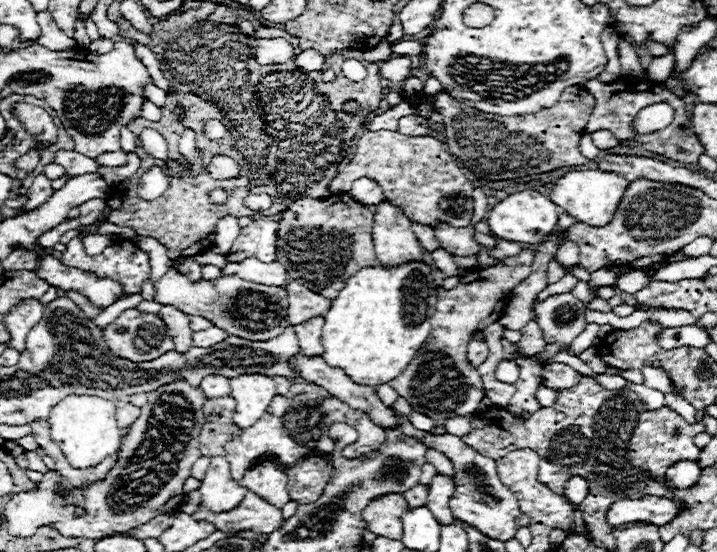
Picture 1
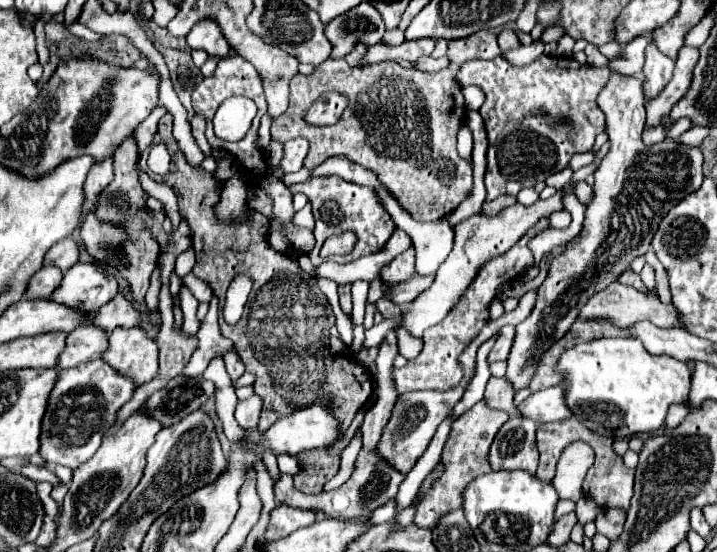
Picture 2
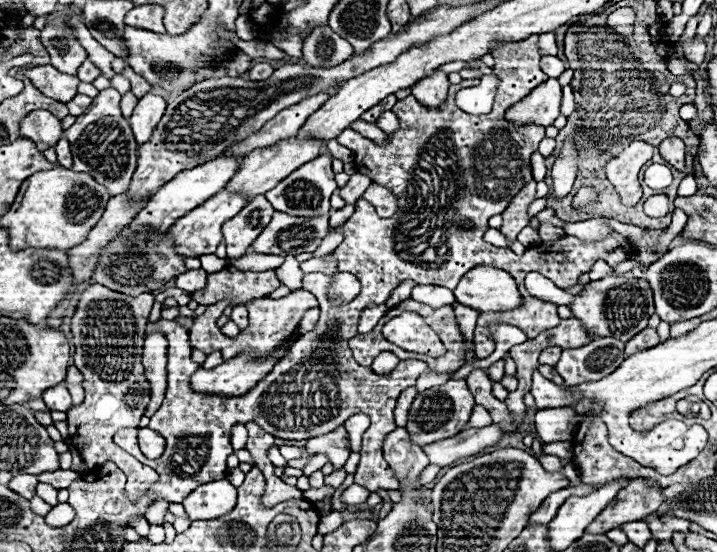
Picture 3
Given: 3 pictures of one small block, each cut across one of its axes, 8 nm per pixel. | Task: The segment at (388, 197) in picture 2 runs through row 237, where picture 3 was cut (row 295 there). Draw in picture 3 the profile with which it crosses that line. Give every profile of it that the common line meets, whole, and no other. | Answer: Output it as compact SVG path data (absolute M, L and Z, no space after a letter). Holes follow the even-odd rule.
M426 284L426 286L414 286L410 292L410 298L414 298L416 302L428 304L428 306L446 306L446 304L454 304L456 298L452 294L452 290L442 288L442 286L434 286L434 284Z

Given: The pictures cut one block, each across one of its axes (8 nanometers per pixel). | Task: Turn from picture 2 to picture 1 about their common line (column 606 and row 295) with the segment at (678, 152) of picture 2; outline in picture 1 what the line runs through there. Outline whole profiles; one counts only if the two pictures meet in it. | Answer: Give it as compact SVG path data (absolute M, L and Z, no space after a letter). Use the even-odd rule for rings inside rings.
M46 254L40 260L40 266L34 270L42 280L50 282L52 286L62 288L64 292L80 292L84 294L90 304L98 306L98 308L108 308L110 304L126 298L128 294L124 294L122 284L110 278L98 278L92 272L84 272L78 270L74 266L64 266L58 258ZM170 268L162 280L156 282L154 302L174 306L190 316L202 316L214 326L228 334L238 334L240 338L276 338L288 326L286 322L286 288L284 286L264 286L246 282L238 276L220 276L216 280L190 282L186 274Z

